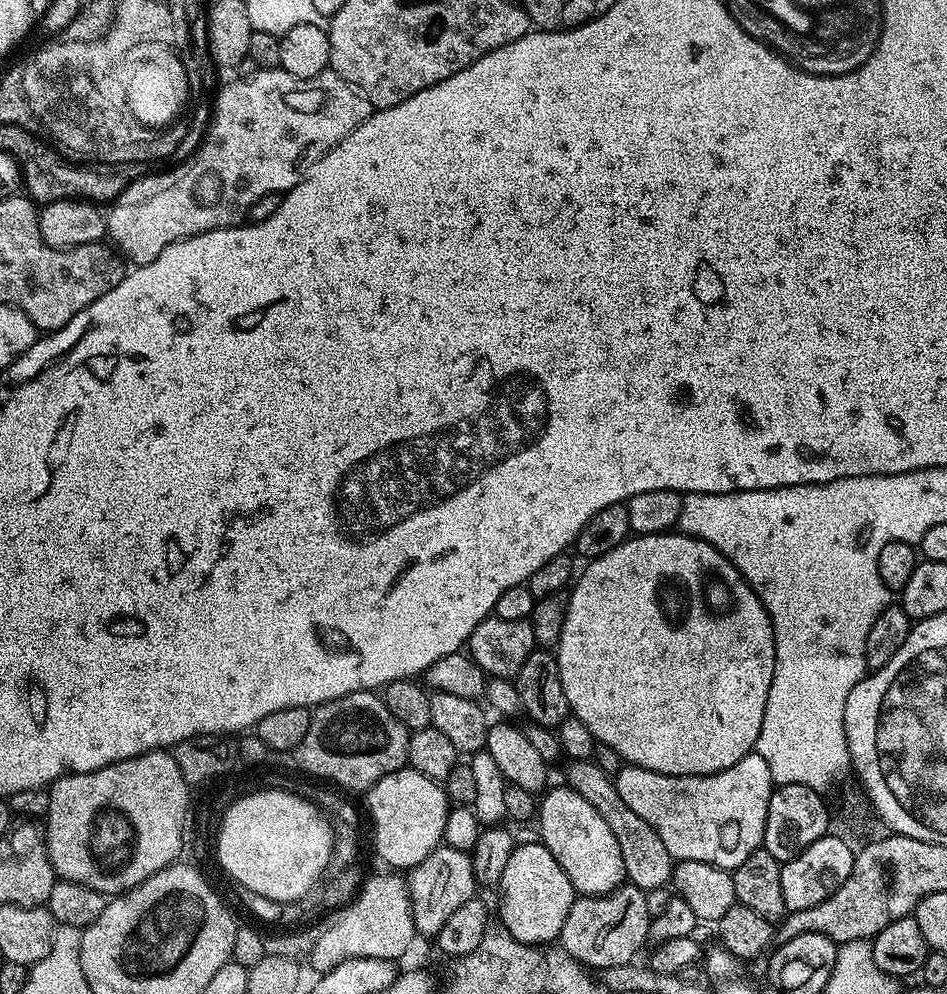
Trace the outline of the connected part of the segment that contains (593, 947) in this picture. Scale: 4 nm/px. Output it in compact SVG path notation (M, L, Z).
M625 882L607 896L580 896L576 899L570 906L570 914L566 914L566 922L562 922L558 944L589 970L631 964L637 959L640 947L649 943L649 923L645 889Z

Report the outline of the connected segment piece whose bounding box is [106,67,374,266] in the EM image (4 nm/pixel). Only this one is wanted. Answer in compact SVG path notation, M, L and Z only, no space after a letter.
M281 67L266 68L252 77L236 78L233 81L233 84L228 84L221 90L220 97L216 100L216 109L212 112L212 125L209 126L208 133L205 134L204 141L200 144L200 149L189 160L182 161L177 168L172 168L169 172L160 172L157 176L155 174L141 176L133 184L126 186L126 190L122 190L122 194L118 199L111 201L109 208L112 209L107 209L106 212L108 222L106 236L115 245L119 255L125 261L131 262L133 260L131 263L136 266L146 262L154 262L154 258L158 258L158 254L162 254L162 250L166 250L166 246L176 243L177 240L187 240L190 236L201 236L203 232L218 230L219 228L235 228L245 223L248 220L250 206L254 202L258 202L258 198L262 198L268 192L279 192L281 194L289 192L304 177L311 164L318 162L318 158L322 158L331 148L338 146L338 142L342 142L342 138L346 138L358 126L362 126L362 122L366 122L366 118L372 115L374 111L371 102L357 88L347 84L338 73L331 70L322 71L314 78L303 80L294 74L285 72Z

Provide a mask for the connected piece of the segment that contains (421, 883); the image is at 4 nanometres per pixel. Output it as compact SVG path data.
M447 846L435 848L422 863L407 873L406 879L412 898L414 926L421 937L435 938L438 930L442 930L442 922L446 922L462 902L473 900L478 891L471 855Z

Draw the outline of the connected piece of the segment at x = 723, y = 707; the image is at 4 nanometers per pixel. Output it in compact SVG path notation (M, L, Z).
M675 531L663 532L657 536L633 535L631 538L623 540L618 546L614 546L614 550L610 550L610 554L602 554L602 558L589 560L583 567L584 573L581 576L579 573L575 577L574 583L571 585L568 593L566 622L562 626L560 642L554 648L554 655L558 662L558 670L562 678L562 690L566 690L566 702L568 703L569 713L576 716L582 722L586 722L586 730L590 730L592 737L599 743L610 746L610 750L617 752L624 764L633 764L639 768L654 770L658 774L666 774L667 776L709 776L710 774L721 772L730 766L734 766L734 762L738 762L744 756L747 756L749 752L753 751L760 737L762 718L766 714L766 698L770 694L770 682L774 678L776 647L774 646L772 620L768 616L768 611L764 609L764 604L758 598L758 594L754 594L754 590L742 578L740 571L721 552L714 550L714 546L710 546L701 540L695 540L693 536L677 534Z

